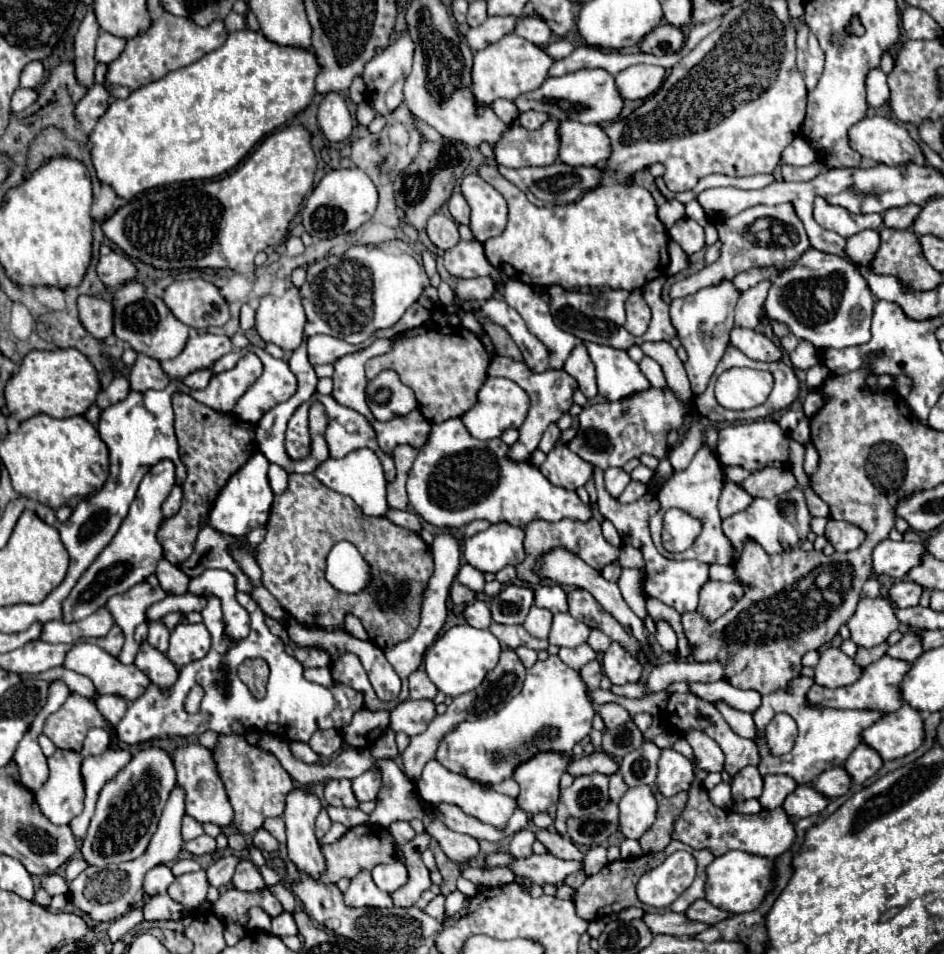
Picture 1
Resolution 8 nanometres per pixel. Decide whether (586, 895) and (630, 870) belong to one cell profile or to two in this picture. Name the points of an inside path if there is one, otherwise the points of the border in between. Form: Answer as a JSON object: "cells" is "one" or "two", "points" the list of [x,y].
{"cells":"one","points":[[607,881]]}

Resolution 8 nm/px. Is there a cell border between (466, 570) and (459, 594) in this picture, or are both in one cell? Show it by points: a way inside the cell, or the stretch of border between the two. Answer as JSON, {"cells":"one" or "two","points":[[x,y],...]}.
{"cells":"two","points":[[456,580],[458,581],[458,583],[465,585],[468,589],[471,589],[474,593],[477,594]]}

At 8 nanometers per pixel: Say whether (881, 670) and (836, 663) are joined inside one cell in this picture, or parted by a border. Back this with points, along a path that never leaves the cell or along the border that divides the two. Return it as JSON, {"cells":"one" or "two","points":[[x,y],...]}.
{"cells":"two","points":[[815,684],[829,687],[830,689],[850,686],[862,677],[863,670]]}

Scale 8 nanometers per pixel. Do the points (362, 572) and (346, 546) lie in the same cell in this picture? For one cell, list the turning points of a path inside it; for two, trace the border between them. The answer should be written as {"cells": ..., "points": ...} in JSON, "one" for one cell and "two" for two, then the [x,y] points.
{"cells":"one","points":[[349,559]]}

